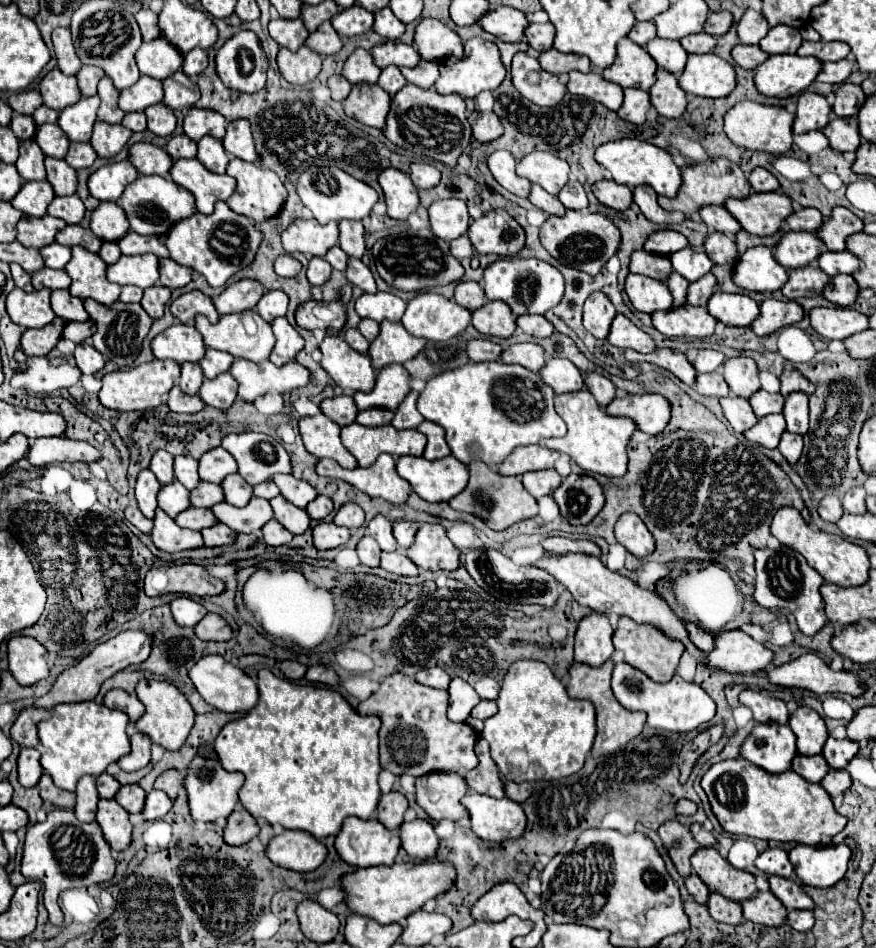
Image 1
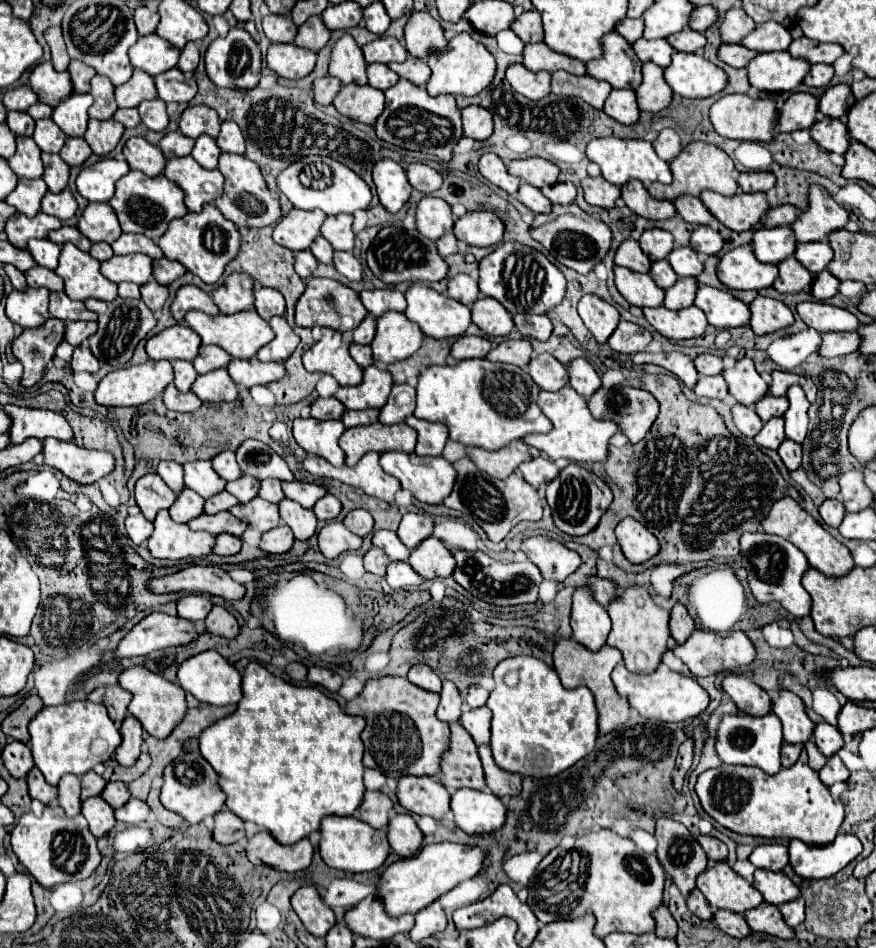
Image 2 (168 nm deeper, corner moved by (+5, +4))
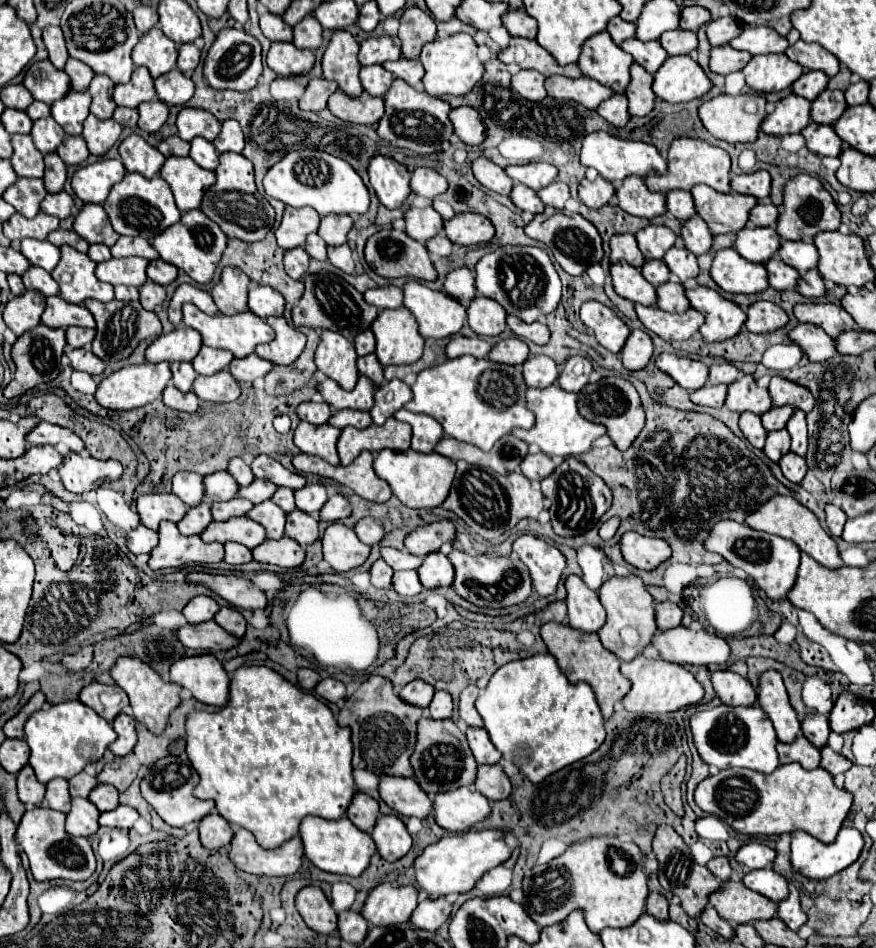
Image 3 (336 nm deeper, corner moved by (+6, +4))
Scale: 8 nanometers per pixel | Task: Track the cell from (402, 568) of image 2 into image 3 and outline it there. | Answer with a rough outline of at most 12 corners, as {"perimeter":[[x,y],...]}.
{"perimeter":[[415,570],[393,574],[393,590],[415,596],[423,586]]}

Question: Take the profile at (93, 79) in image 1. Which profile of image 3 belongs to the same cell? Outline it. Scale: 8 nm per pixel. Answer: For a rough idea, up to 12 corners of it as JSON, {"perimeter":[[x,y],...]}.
{"perimeter":[[67,60],[71,88],[85,92],[95,72],[87,64]]}

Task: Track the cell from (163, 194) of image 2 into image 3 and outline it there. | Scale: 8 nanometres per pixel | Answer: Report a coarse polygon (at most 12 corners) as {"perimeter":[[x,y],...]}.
{"perimeter":[[125,174],[103,208],[117,234],[153,240],[181,218],[159,176]]}

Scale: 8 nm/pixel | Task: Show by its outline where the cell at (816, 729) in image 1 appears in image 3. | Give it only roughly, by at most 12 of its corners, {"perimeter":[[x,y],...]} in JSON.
{"perimeter":[[781,674],[759,676],[759,706],[781,742],[801,732]]}

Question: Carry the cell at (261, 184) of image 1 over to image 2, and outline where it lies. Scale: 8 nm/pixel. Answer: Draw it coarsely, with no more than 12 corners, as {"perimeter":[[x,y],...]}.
{"perimeter":[[220,154],[214,206],[238,228],[280,218],[256,162]]}

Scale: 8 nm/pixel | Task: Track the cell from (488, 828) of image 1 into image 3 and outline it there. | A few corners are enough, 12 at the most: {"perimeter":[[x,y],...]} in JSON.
{"perimeter":[[471,786],[433,800],[435,822],[465,832],[491,804]]}

